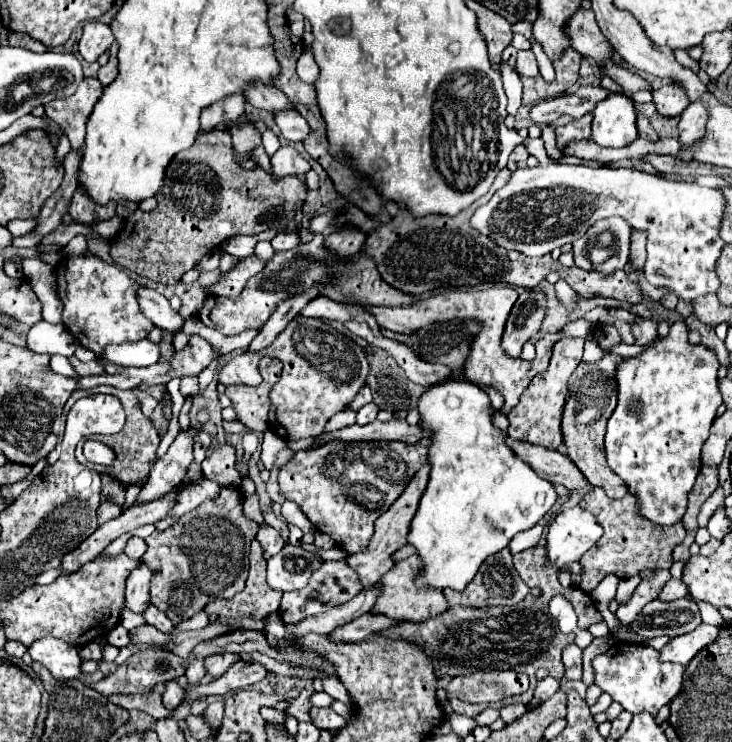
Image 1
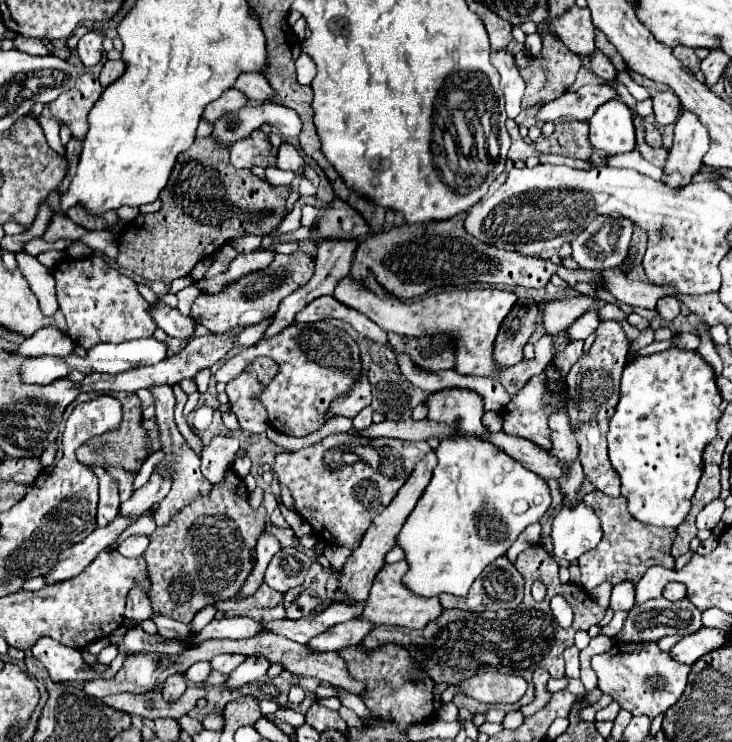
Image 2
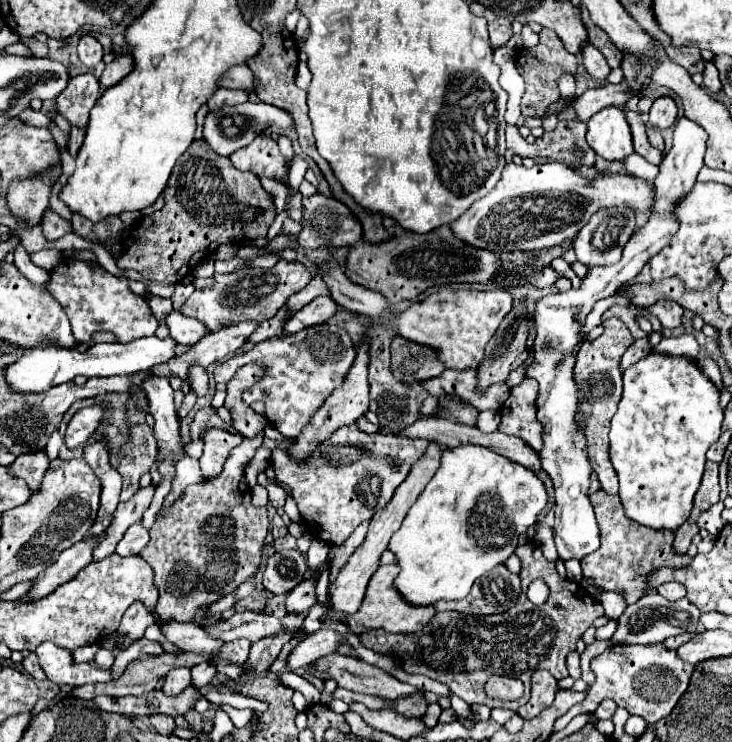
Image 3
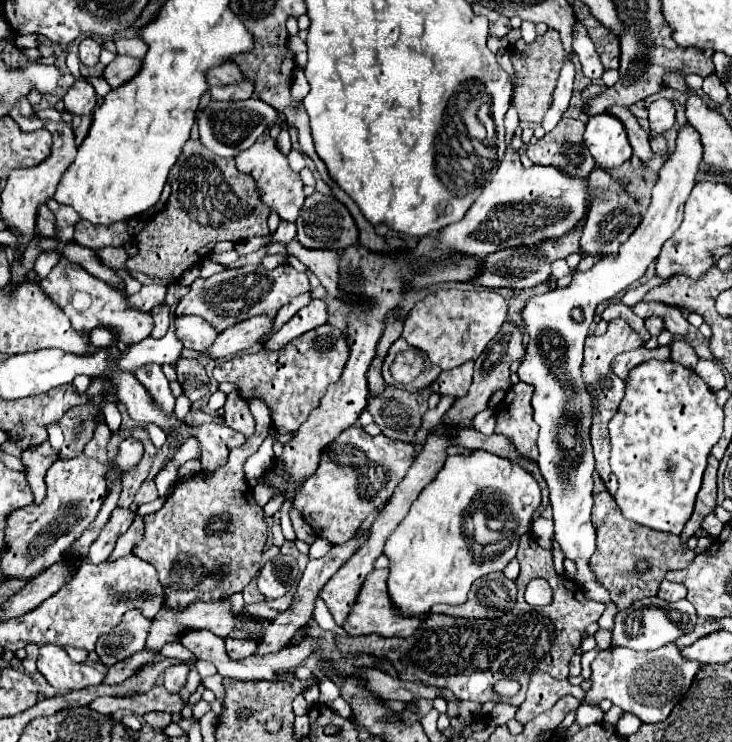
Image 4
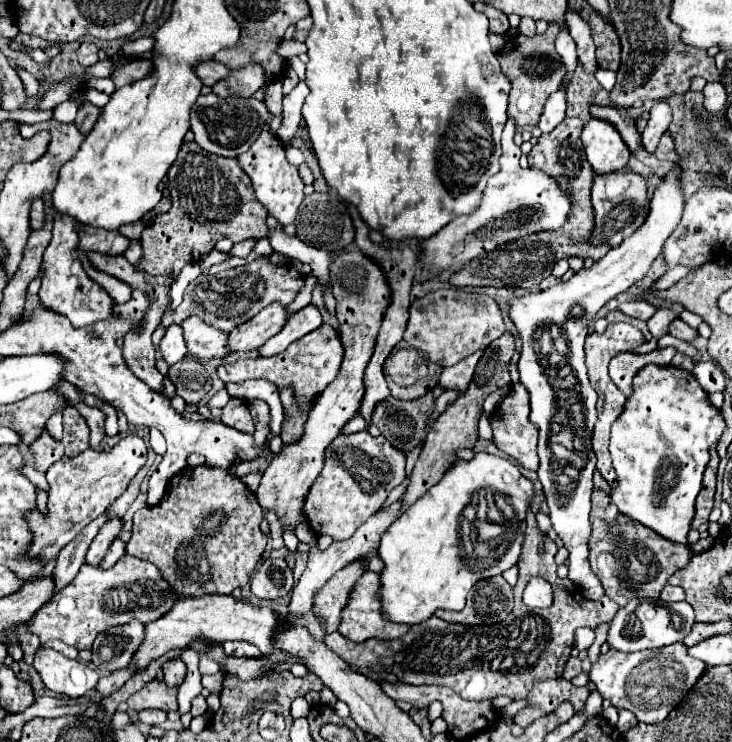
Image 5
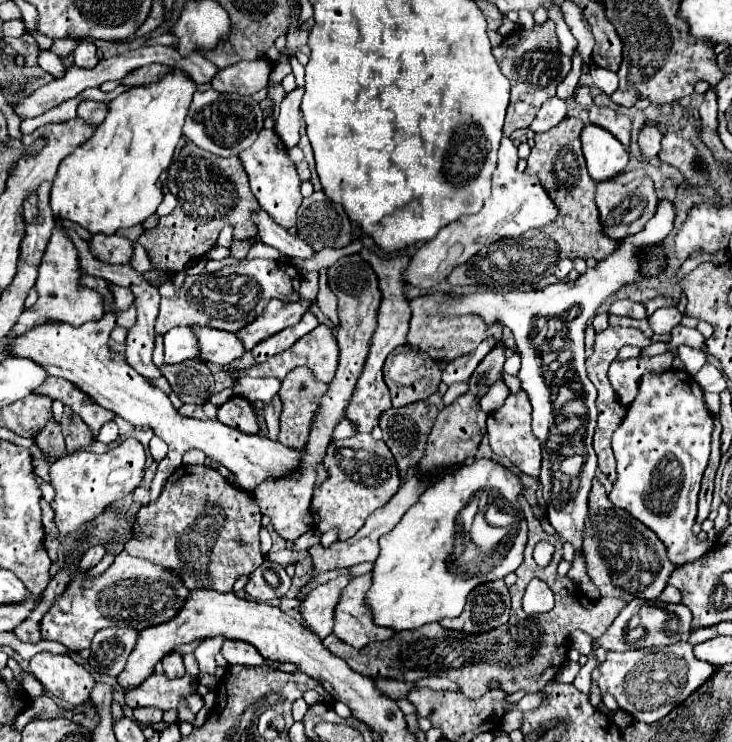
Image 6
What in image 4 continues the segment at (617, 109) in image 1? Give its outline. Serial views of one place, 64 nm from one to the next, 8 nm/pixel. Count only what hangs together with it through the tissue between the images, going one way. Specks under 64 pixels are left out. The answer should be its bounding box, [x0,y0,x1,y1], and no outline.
[584,112,632,168]

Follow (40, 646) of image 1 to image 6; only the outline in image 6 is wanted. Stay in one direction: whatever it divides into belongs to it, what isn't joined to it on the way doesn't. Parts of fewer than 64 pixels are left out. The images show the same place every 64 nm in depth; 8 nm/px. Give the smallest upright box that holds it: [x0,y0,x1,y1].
[30,652,96,706]

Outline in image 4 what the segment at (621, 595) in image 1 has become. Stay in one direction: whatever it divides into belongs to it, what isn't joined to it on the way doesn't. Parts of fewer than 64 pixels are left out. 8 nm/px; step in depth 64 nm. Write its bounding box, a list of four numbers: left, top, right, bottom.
[518,124,702,629]

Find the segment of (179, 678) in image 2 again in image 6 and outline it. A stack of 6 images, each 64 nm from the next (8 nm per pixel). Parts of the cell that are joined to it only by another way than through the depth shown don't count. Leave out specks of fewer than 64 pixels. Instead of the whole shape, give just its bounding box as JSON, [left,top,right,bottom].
[162,652,186,678]

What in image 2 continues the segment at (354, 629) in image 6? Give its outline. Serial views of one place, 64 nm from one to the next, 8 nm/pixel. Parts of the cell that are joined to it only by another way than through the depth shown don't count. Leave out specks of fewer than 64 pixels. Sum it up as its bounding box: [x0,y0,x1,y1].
[360,560,442,628]

